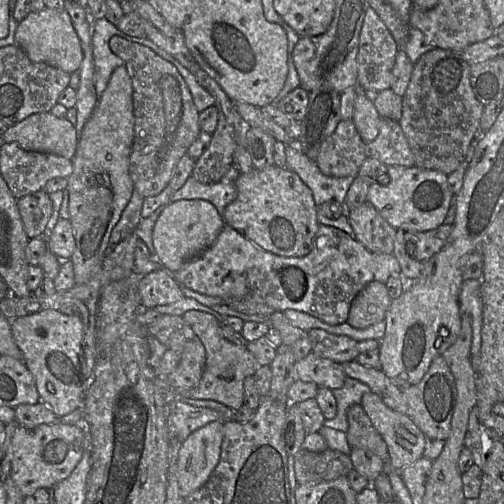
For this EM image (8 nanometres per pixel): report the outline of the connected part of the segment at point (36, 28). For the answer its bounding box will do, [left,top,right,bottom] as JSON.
[14,8,83,74]

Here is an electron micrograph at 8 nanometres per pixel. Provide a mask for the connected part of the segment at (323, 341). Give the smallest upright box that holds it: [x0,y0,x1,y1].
[307,329,379,364]

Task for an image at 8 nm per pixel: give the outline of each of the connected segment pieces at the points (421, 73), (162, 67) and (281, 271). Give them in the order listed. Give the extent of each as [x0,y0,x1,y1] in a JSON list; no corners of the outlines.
[[399,48,484,175],[109,36,200,198],[173,225,401,325]]

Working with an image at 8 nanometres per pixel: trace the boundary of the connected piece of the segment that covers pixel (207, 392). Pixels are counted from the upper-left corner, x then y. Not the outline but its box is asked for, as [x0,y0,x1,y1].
[176,310,261,410]

